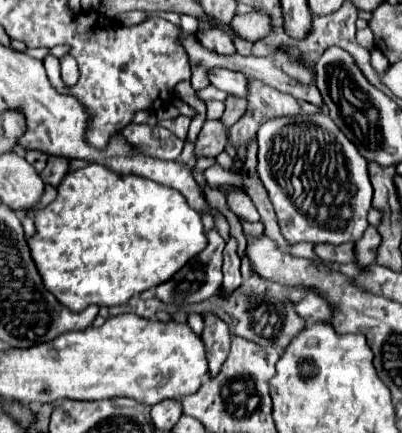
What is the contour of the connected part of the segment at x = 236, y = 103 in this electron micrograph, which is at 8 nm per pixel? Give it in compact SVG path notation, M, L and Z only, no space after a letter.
M229 95L229 97L225 99L225 111L223 111L223 115L221 115L223 123L225 123L227 127L231 127L231 125L245 113L245 109L247 109L247 101L245 101L243 97L233 97L233 95Z

